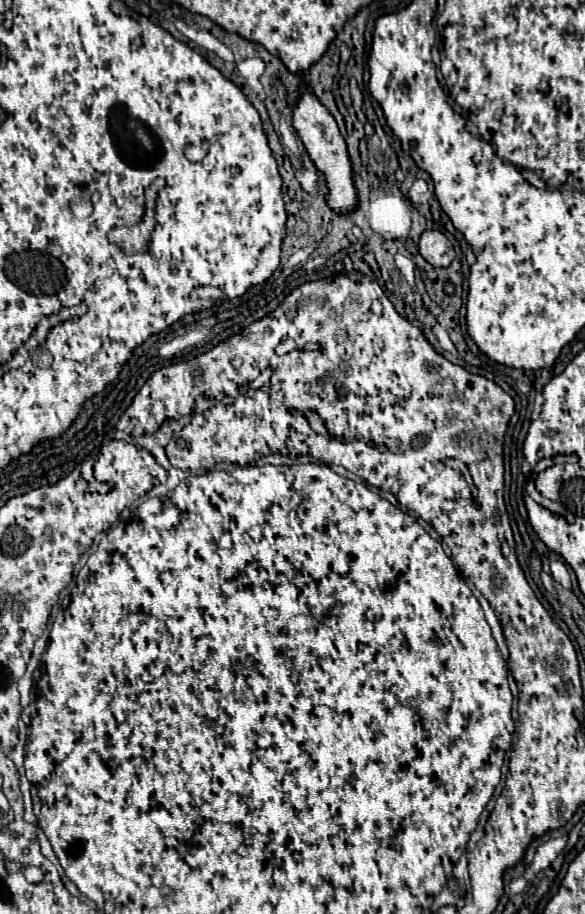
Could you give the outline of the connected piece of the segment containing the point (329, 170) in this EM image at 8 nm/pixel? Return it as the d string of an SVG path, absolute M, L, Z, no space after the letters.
M305 91L299 101L297 101L297 109L293 113L293 127L297 131L297 135L301 137L301 141L307 147L307 153L311 155L315 167L319 171L325 173L327 177L327 187L329 187L329 199L327 203L337 211L337 213L349 213L355 203L357 203L357 191L351 179L351 161L347 155L347 145L345 139L339 133L339 127L335 123L335 119L331 117L331 113L317 101L315 95L311 95L309 91Z

